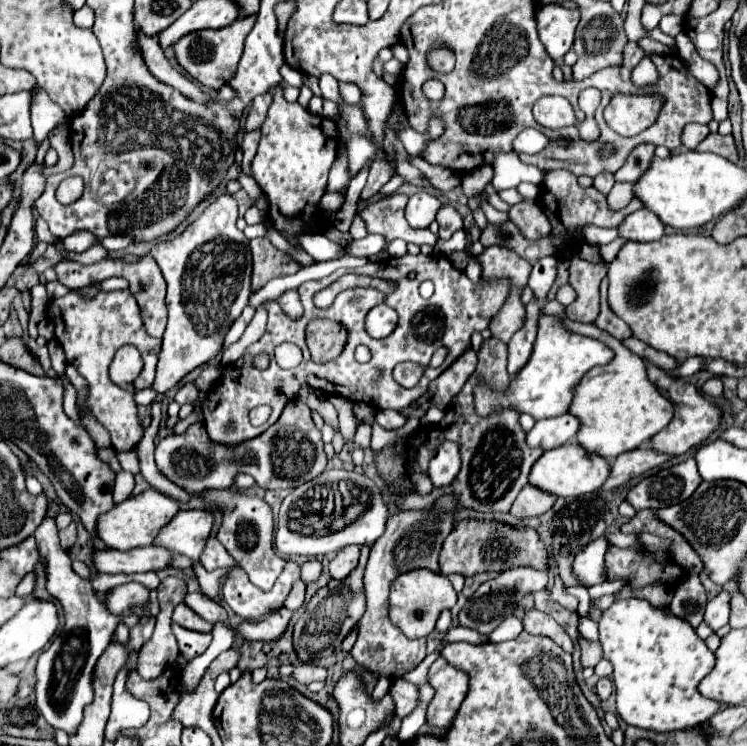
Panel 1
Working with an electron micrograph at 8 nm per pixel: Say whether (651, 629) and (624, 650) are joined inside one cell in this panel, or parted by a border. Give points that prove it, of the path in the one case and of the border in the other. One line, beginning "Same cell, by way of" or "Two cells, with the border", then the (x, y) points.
Same cell, by way of (636, 633)

